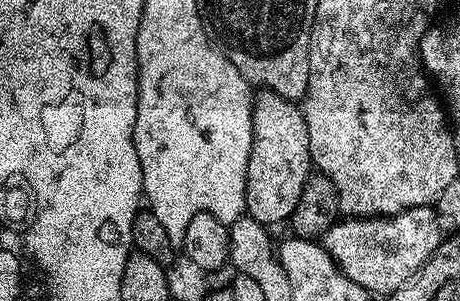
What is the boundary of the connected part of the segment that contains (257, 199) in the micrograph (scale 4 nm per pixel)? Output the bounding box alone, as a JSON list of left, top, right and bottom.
[246,91,314,227]

